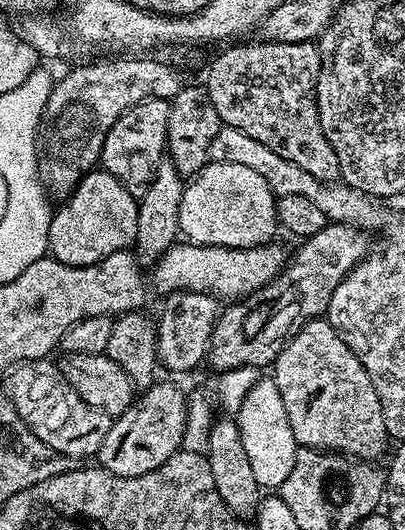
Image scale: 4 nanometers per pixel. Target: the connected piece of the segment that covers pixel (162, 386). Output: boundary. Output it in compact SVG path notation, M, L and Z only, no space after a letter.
M163 379L146 389L131 407L112 419L109 434L105 434L97 453L98 467L121 478L137 478L157 470L161 462L169 462L183 447L188 399L188 393Z

